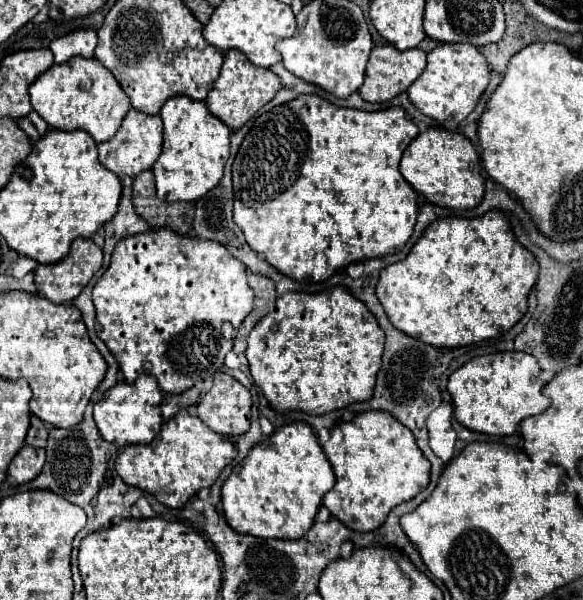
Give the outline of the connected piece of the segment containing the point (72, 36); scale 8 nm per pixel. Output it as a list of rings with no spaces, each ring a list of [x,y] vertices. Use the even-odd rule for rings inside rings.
[[[74,30],[50,44],[56,64],[62,64],[72,56],[92,58],[94,48],[96,48],[96,32],[94,30]]]

